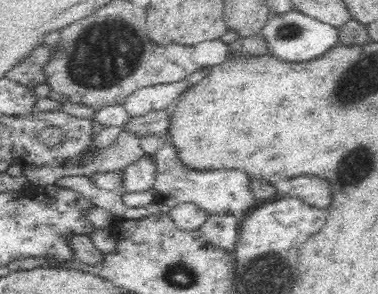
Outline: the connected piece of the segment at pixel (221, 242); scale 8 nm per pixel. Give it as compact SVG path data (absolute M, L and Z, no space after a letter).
M208 215L205 224L200 226L206 242L223 250L233 252L240 237L241 220L235 215Z

